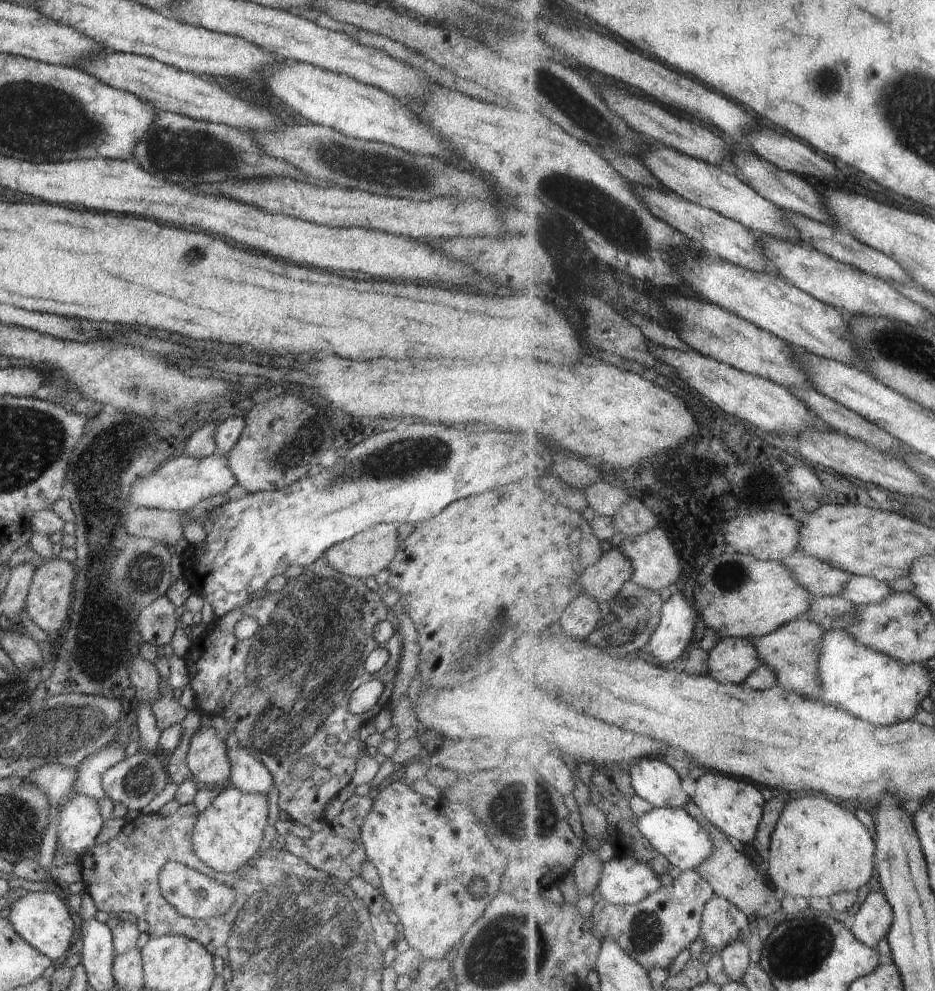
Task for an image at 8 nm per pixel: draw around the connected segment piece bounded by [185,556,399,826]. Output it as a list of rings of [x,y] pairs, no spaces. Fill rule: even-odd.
[[[320,556],[313,564],[304,566],[303,574],[288,578],[288,584],[284,588],[280,588],[278,592],[270,593],[263,596],[254,596],[248,600],[248,604],[242,606],[242,608],[236,608],[232,612],[228,612],[226,616],[221,616],[214,623],[214,627],[206,629],[202,636],[192,640],[192,648],[186,656],[186,666],[188,666],[188,672],[190,674],[190,686],[195,692],[195,709],[200,715],[204,716],[220,716],[224,720],[228,720],[234,730],[236,730],[236,736],[241,746],[244,746],[254,758],[257,758],[272,775],[276,790],[278,790],[278,806],[282,815],[286,816],[290,821],[294,820],[304,826],[309,826],[313,820],[324,819],[324,807],[330,800],[337,797],[342,788],[346,788],[351,783],[356,767],[358,766],[358,756],[365,750],[365,742],[360,739],[358,733],[360,728],[368,722],[373,720],[379,712],[385,707],[390,705],[394,695],[392,689],[395,684],[395,677],[398,670],[398,660],[396,660],[396,633],[390,639],[390,648],[388,648],[389,660],[383,666],[382,669],[375,673],[370,673],[364,667],[364,662],[370,652],[374,652],[377,648],[382,647],[382,644],[376,642],[374,636],[372,636],[372,630],[378,622],[382,620],[388,620],[394,627],[398,626],[398,618],[396,614],[390,611],[383,602],[383,597],[379,592],[370,590],[365,584],[364,579],[354,578],[352,576],[346,576],[346,574],[340,574],[328,566],[328,562],[324,560],[324,556]],[[372,679],[378,679],[384,686],[384,692],[378,700],[378,704],[371,708],[368,712],[364,712],[359,715],[352,714],[348,710],[348,702],[352,696],[352,692],[358,688],[361,684],[368,682]],[[302,758],[310,758],[312,760],[312,770],[319,771],[310,774],[308,781],[300,781],[300,778],[294,774],[292,770],[292,764],[302,760]]]

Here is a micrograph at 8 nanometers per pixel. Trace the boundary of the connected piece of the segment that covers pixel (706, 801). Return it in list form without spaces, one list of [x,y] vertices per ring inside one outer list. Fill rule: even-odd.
[[[704,774],[698,782],[698,792],[693,800],[712,824],[722,828],[726,834],[742,840],[746,845],[758,836],[758,826],[767,809],[764,794],[754,784],[724,774]]]

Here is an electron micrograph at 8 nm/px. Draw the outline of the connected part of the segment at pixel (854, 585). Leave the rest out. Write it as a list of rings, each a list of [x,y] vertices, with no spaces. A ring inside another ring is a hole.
[[[854,575],[843,596],[846,596],[850,602],[862,606],[886,602],[890,596],[897,593],[888,583],[876,577]]]

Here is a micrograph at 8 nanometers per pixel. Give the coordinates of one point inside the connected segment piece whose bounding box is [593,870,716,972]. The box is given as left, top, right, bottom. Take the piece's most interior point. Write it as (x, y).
(656, 931)

